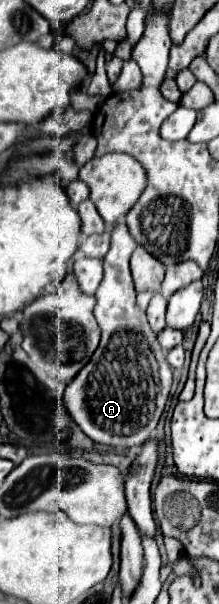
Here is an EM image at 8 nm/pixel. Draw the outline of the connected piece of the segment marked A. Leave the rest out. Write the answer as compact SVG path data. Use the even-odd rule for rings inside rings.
M124 222L112 228L110 250L104 256L104 278L96 290L94 316L102 328L102 340L92 360L68 384L64 402L82 428L98 444L132 448L144 444L164 412L172 386L172 368L162 356L156 332L152 332L146 314L136 306L136 290L130 274L130 254L136 242Z

